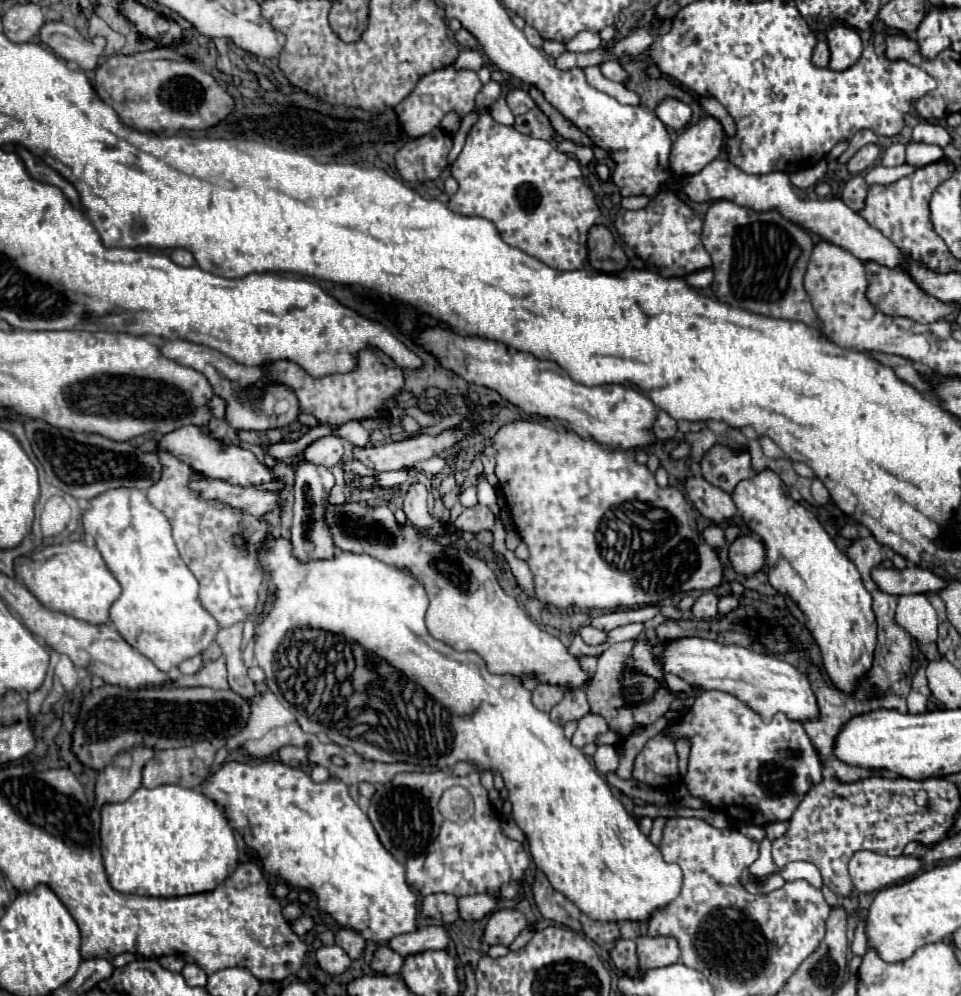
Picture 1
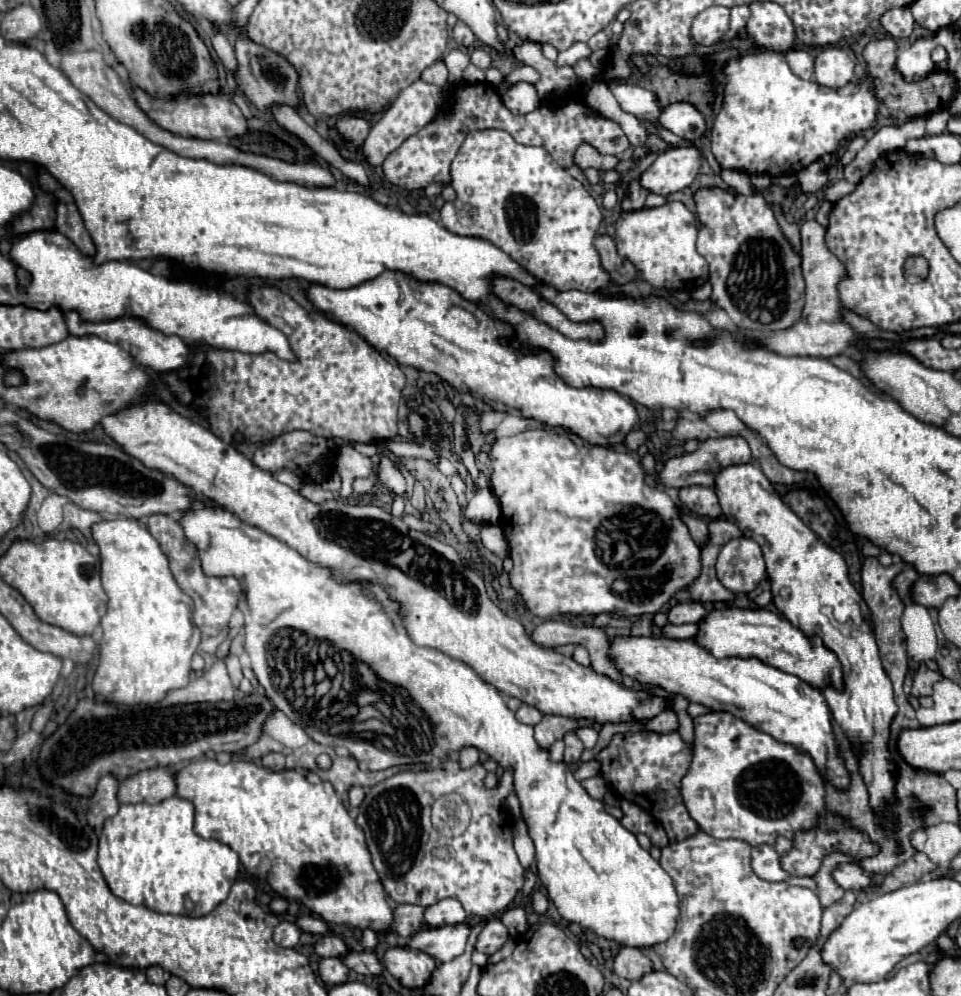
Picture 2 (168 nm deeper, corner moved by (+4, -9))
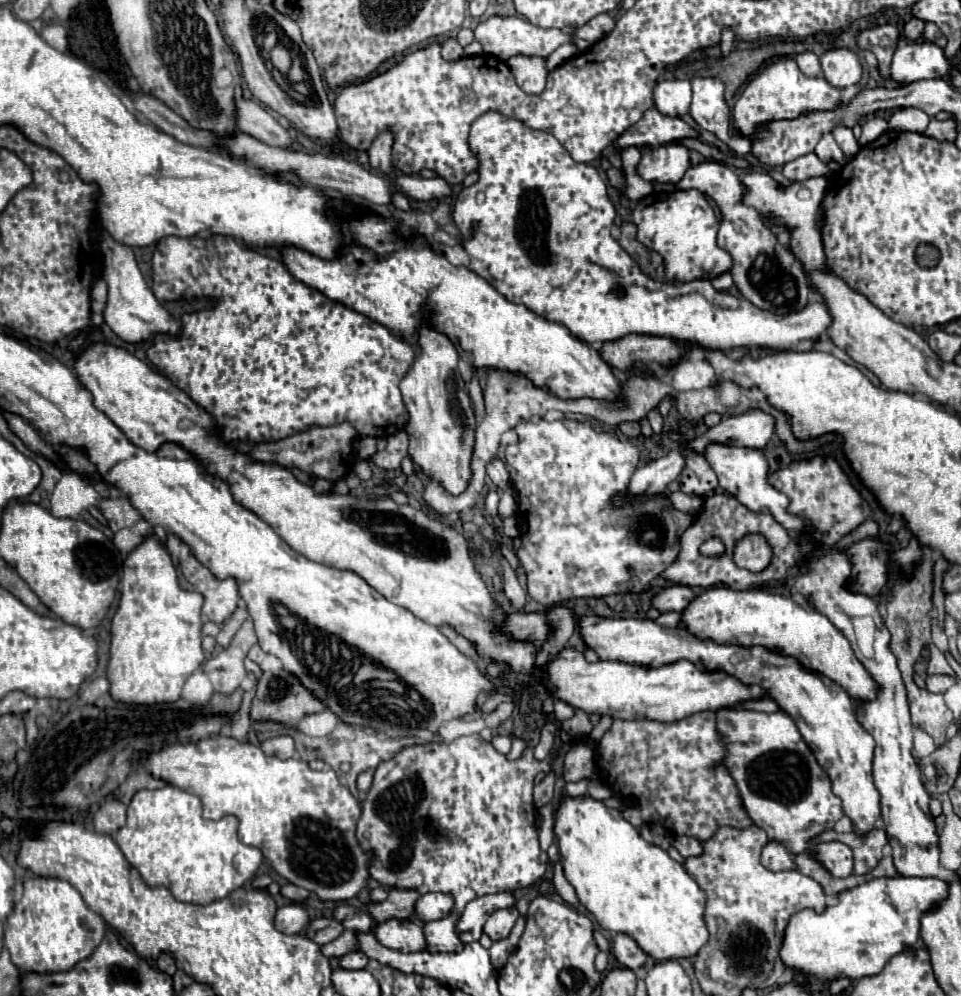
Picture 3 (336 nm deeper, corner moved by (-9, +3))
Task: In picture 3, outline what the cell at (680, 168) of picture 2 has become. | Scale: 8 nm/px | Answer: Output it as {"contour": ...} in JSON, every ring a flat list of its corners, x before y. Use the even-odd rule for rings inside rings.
{"contour":[[668,143,644,149,638,173,652,183,678,183,690,167,690,149,680,143]]}

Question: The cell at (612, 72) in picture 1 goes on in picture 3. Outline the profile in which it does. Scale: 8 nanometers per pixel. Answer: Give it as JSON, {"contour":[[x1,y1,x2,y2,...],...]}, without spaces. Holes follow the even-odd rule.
{"contour":[[660,81,654,85,654,107,668,117,684,117,690,107,690,81]]}

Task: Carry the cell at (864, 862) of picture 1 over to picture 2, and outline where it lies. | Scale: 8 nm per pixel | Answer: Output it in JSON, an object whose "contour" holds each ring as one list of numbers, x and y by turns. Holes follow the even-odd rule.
{"contour":[[841,863,837,865,833,871,833,881,843,887,843,889,853,889,853,891,859,891,859,889,865,889,873,883,871,875,863,873,863,869,855,863]]}

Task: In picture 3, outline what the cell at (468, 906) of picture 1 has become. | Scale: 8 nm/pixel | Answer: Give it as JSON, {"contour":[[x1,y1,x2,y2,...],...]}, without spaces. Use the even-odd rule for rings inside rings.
{"contour":[[426,893,416,903,416,917,422,923,444,919,454,909,454,897,448,893]]}

